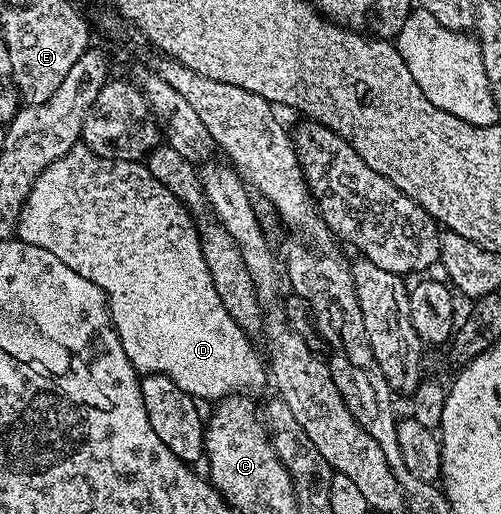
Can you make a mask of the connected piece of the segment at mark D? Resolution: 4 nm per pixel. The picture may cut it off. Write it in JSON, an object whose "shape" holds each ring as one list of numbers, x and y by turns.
{"shape":[[84,143,75,144,72,150,68,150,68,154,64,154,64,158,52,162,52,166,48,166,42,171,40,178,36,178,26,199,26,205,22,207,16,236,25,244,48,250,48,254,56,254,56,258,60,258,60,262,64,262,64,266,72,266,72,270,76,270,76,274,80,274,80,278,88,278,88,282,92,282,106,293,110,320,114,324,114,329,118,331,118,337,124,346,124,354,128,354,132,366,138,373,172,378,172,382,176,382,176,386,180,386,180,390,184,390,189,396,193,396,199,401,210,400,209,402,217,402,224,396,250,394,253,393,253,388,267,383,268,372,264,367,263,357,260,352,260,357,258,357,257,350,250,345,251,337,240,326,236,326,236,322,230,317,228,310,224,310,224,302,220,302,220,294,216,294,212,274,208,274,208,262,204,262,202,239,198,236,198,224,191,216,189,208,185,208,178,201,176,194,172,194,172,190,168,190,168,186,160,186,160,182,156,182,156,178,152,178,145,163,138,160,109,160,88,150,88,146]]}

